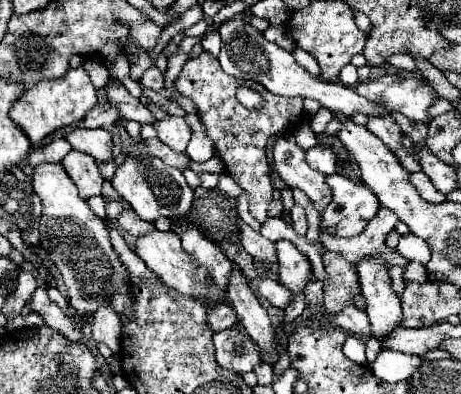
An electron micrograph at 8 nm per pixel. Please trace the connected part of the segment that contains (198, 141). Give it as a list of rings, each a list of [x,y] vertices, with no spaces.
[[[186,114],[184,118],[192,128],[192,140],[186,148],[186,154],[194,162],[208,162],[214,156],[214,150],[212,150],[212,142],[208,142],[208,136],[204,134],[204,128],[200,126],[198,116],[196,114]]]

